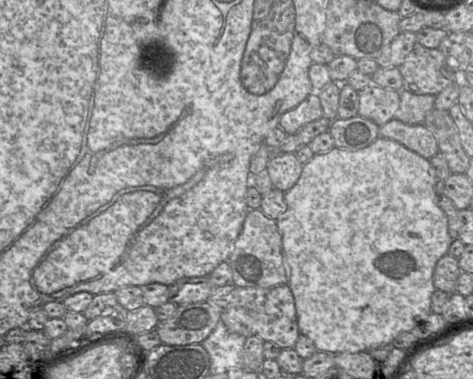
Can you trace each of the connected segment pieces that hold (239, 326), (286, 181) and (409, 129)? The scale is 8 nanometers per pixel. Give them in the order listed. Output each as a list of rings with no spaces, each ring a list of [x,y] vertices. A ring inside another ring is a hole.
[[[289,286],[235,287],[233,299],[222,310],[221,320],[227,329],[244,337],[257,335],[281,349],[293,348],[300,335],[295,301]]]
[[[294,153],[274,154],[271,156],[266,171],[274,188],[288,191],[301,175],[303,165]]]
[[[392,119],[379,126],[379,136],[393,139],[426,159],[439,152],[436,138],[423,124],[406,124]]]

